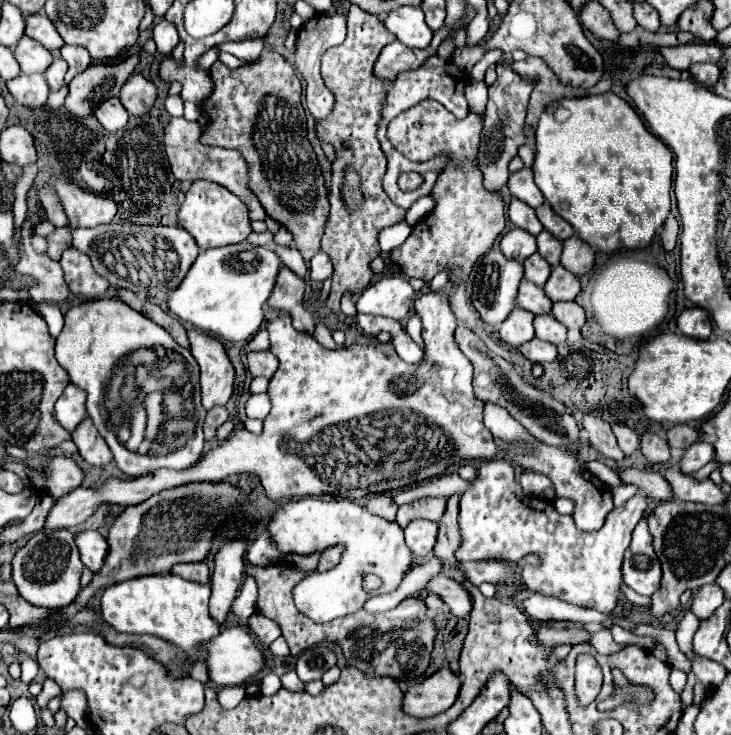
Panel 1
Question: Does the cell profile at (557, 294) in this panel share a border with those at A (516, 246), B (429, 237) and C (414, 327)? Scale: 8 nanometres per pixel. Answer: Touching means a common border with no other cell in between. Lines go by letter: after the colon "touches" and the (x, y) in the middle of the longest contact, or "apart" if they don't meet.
A: apart
B: apart
C: apart

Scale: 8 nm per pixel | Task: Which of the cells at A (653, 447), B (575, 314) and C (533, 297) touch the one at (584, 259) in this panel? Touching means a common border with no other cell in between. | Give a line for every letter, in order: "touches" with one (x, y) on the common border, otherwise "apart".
A: apart
B: apart
C: apart

